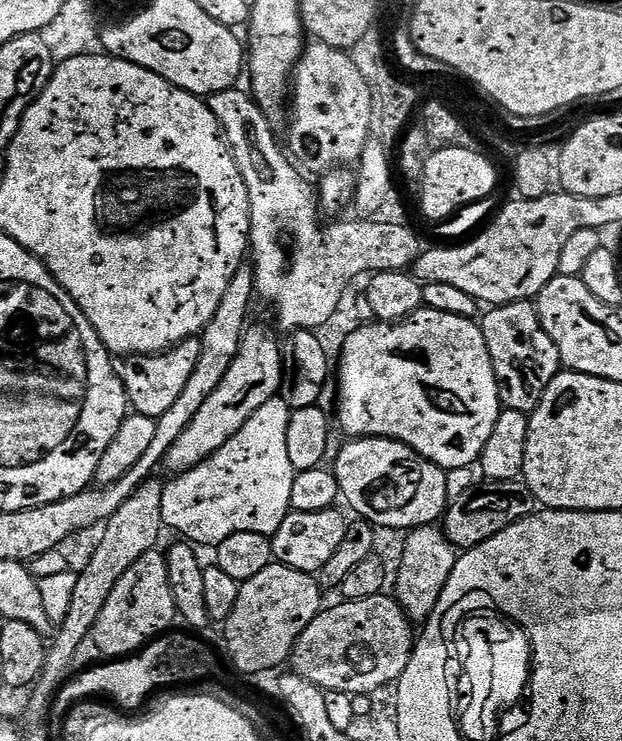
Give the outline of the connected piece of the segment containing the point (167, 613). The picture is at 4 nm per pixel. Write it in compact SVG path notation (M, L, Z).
M153 550L142 554L142 558L138 558L138 562L134 562L134 566L130 566L130 570L126 570L126 574L118 578L118 586L110 590L110 598L106 598L106 606L102 606L102 614L92 629L91 639L96 640L97 646L108 655L105 657L124 658L129 654L139 653L149 642L167 633L173 627L172 619L175 621L177 616L174 594L170 590L168 561L163 551Z

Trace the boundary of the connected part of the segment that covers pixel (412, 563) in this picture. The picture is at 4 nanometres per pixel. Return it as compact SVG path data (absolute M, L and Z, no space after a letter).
M436 526L413 528L407 536L404 557L400 560L401 568L394 572L394 584L396 580L394 599L403 606L409 620L423 622L428 619L434 606L438 606L438 598L442 598L442 590L454 570L458 552L443 531Z

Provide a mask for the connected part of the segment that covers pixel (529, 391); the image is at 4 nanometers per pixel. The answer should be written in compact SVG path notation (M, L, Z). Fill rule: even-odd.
M531 299L510 301L487 309L479 321L486 338L486 350L494 366L494 374L500 391L500 402L504 408L529 414L542 402L542 394L553 378L562 370L558 346L546 334L538 318L538 310Z

